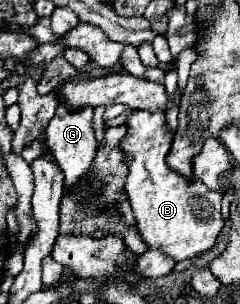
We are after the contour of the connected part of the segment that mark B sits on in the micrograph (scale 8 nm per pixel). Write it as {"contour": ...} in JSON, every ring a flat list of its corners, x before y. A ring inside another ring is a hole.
{"contour":[[164,109,134,111,124,125,128,129,120,141,120,149,124,151,128,165,124,191,134,209,142,239,150,249,162,249,176,261,208,253,224,227,224,219,220,215,222,193,210,191,198,179,186,179,166,165,174,133,168,129]]}

